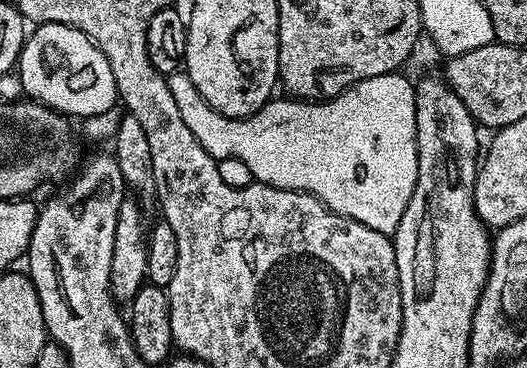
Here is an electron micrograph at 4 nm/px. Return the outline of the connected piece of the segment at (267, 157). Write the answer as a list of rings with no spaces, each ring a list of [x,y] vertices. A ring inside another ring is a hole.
[[[175,72],[169,75],[166,83],[168,88],[172,88],[172,96],[176,100],[176,105],[178,105],[180,116],[184,119],[184,124],[188,124],[192,136],[196,136],[196,140],[202,145],[204,152],[208,152],[216,160],[219,158],[235,158],[236,160],[250,158],[254,162],[254,166],[250,170],[262,170],[262,174],[257,179],[259,183],[275,186],[281,190],[301,190],[304,194],[313,194],[329,210],[334,210],[345,218],[356,220],[370,230],[390,236],[398,229],[400,216],[404,216],[404,208],[408,208],[408,200],[416,188],[416,176],[418,175],[415,83],[411,80],[409,82],[404,75],[405,73],[395,72],[393,74],[385,74],[384,76],[372,76],[368,80],[360,80],[355,86],[345,90],[344,93],[337,94],[335,98],[325,100],[295,100],[290,96],[275,97],[273,100],[264,103],[249,118],[229,118],[213,110],[208,104],[208,100],[204,100],[204,96],[200,96],[200,92],[196,92],[196,84],[192,84],[192,80],[185,72]]]

